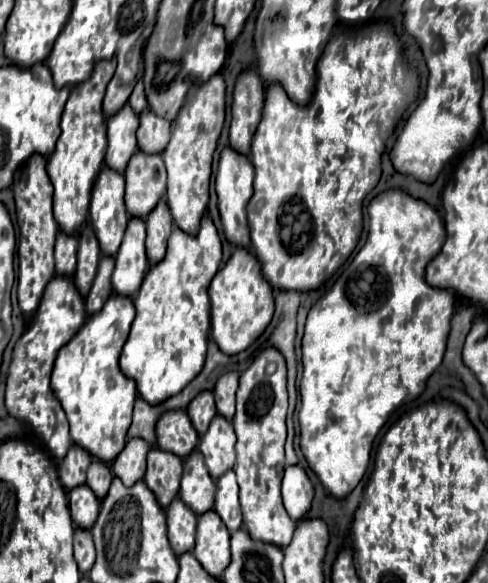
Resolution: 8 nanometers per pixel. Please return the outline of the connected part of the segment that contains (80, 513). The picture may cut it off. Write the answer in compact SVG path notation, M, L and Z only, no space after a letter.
M80 485L68 493L68 507L78 529L92 529L96 523L96 513L100 513L100 501L88 485Z

